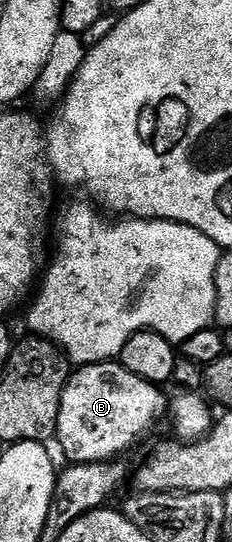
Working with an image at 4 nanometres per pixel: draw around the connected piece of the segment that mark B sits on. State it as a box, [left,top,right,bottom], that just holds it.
[56,360,167,464]

